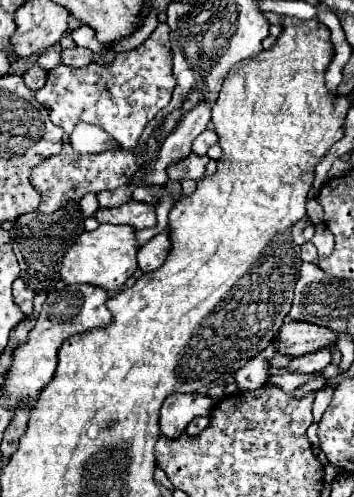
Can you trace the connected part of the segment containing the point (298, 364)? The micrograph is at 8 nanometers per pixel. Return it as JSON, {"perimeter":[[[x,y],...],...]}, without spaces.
{"perimeter":[[[324,347],[324,351],[314,351],[312,355],[296,357],[290,363],[290,369],[296,373],[316,373],[328,367],[332,361],[332,347]]]}

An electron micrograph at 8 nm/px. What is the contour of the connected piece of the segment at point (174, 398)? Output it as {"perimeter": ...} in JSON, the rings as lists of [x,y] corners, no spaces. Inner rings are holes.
{"perimeter":[[[172,393],[168,395],[168,399],[162,405],[162,413],[160,413],[160,431],[168,437],[176,437],[180,435],[186,425],[200,417],[200,415],[210,415],[214,407],[214,401],[208,395],[200,395],[200,393]]]}

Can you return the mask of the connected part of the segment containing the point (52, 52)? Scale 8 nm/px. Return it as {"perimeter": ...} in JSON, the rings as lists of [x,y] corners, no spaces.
{"perimeter":[[[52,47],[52,49],[44,51],[44,53],[40,53],[38,59],[36,59],[36,65],[42,67],[44,71],[50,71],[50,69],[62,65],[62,49],[60,47]]]}

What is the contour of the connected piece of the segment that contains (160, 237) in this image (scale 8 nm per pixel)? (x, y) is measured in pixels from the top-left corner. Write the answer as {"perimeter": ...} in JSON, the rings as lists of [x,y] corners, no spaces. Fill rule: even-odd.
{"perimeter":[[[164,231],[154,235],[146,245],[138,249],[138,267],[144,273],[158,269],[166,261],[168,251],[170,251],[170,233]]]}

